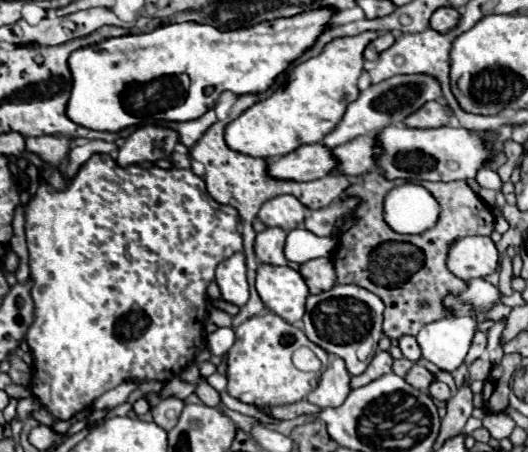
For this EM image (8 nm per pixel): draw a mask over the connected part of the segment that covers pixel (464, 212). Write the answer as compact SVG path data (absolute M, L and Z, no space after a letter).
M379 173L377 179L373 181L361 181L355 185L349 185L345 189L345 195L357 197L359 205L355 207L355 223L341 235L339 245L335 255L332 255L333 265L337 271L337 281L339 283L355 283L359 287L365 287L367 291L373 291L379 295L385 303L385 321L383 321L383 333L389 339L399 339L405 335L417 335L427 323L443 319L447 315L453 315L449 307L443 305L445 297L451 295L461 295L467 289L467 283L457 279L449 269L447 269L447 255L449 249L455 241L469 237L469 235L491 235L495 231L495 215L491 207L467 185L467 181L453 181L453 183L429 183L425 181L425 189L431 191L431 195L439 201L441 205L441 219L437 225L421 235L397 235L395 231L389 229L389 225L383 221L383 197L387 191L395 185L399 185L401 179L387 179L383 173Z

